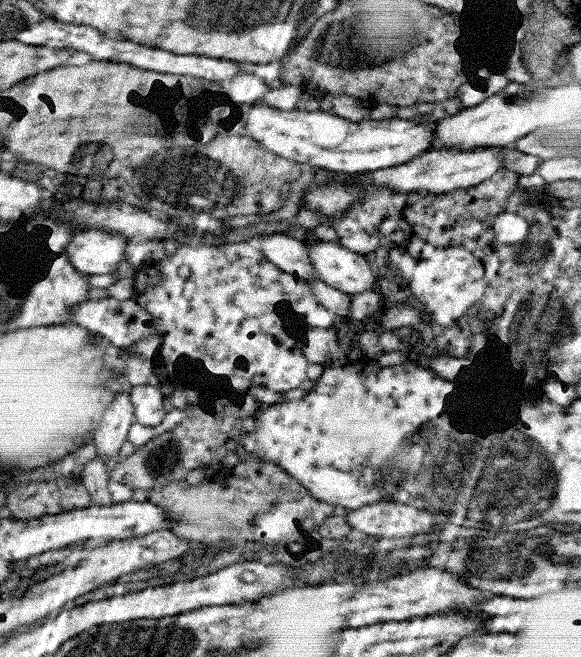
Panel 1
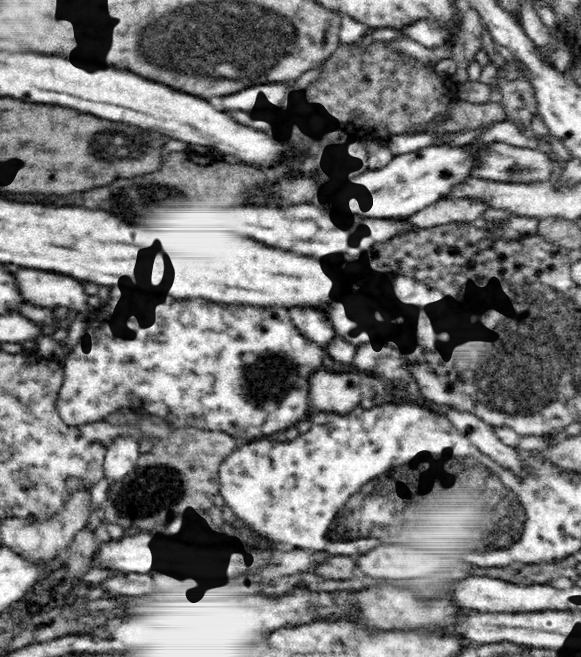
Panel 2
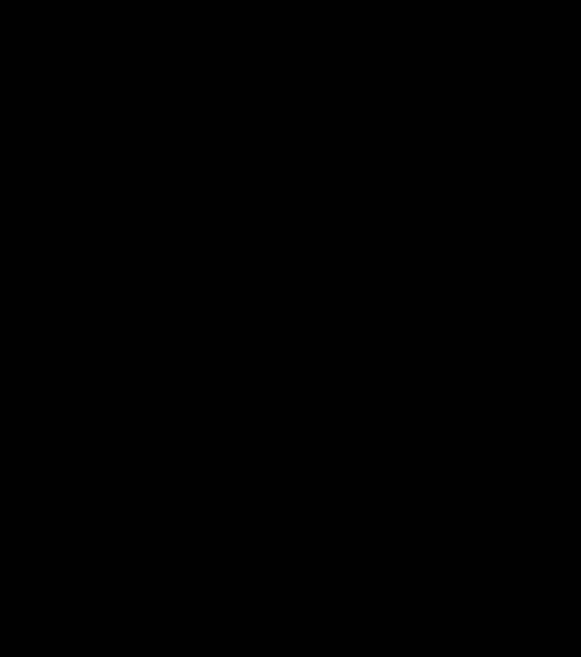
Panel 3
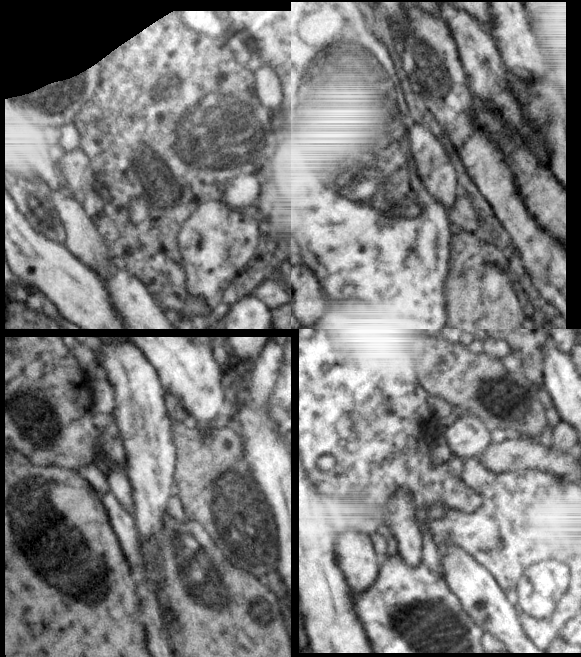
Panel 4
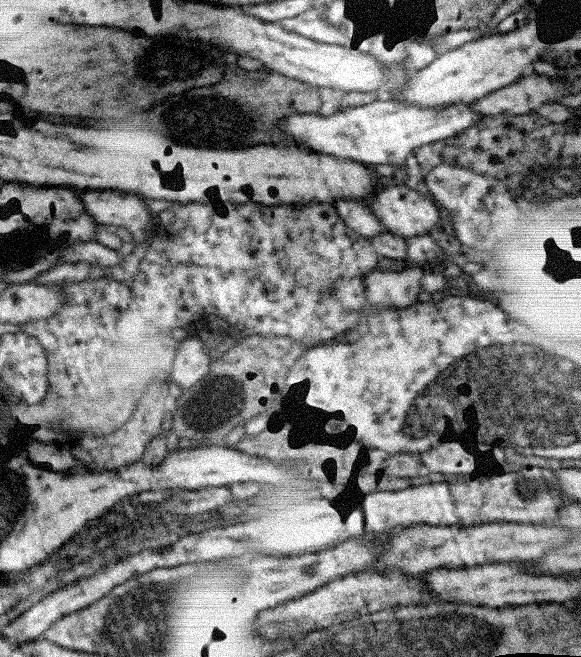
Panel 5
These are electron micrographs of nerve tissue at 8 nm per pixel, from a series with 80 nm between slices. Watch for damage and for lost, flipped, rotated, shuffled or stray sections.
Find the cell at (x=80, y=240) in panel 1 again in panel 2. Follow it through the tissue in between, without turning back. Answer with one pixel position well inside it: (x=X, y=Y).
(x=40, y=289)

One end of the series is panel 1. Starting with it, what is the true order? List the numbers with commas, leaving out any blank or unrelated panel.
1, 4, 5, 2

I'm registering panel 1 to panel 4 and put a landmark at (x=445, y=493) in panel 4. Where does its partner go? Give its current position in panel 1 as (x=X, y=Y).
(x=105, y=364)

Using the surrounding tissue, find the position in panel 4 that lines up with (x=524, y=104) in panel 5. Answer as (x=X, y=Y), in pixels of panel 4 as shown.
(x=100, y=248)

